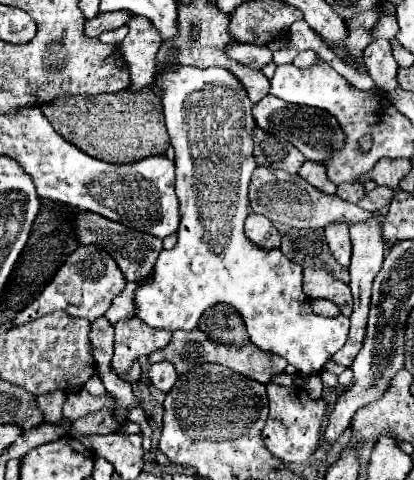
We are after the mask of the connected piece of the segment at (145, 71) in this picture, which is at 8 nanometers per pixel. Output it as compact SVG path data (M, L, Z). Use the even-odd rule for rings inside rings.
M132 16L128 22L128 36L120 52L130 72L130 92L140 92L156 80L156 54L162 46L160 32L144 16Z

